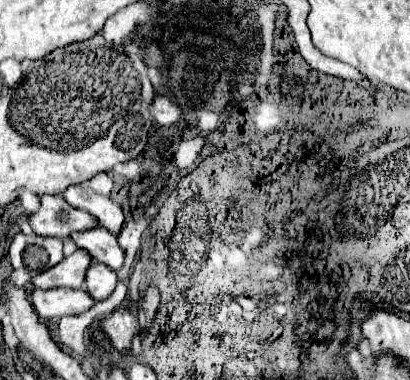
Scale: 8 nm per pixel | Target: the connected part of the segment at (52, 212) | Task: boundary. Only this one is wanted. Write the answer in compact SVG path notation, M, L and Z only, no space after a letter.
M44 195L40 211L28 219L36 235L58 237L62 241L72 241L72 231L88 231L96 227L96 217L70 207L60 195Z

